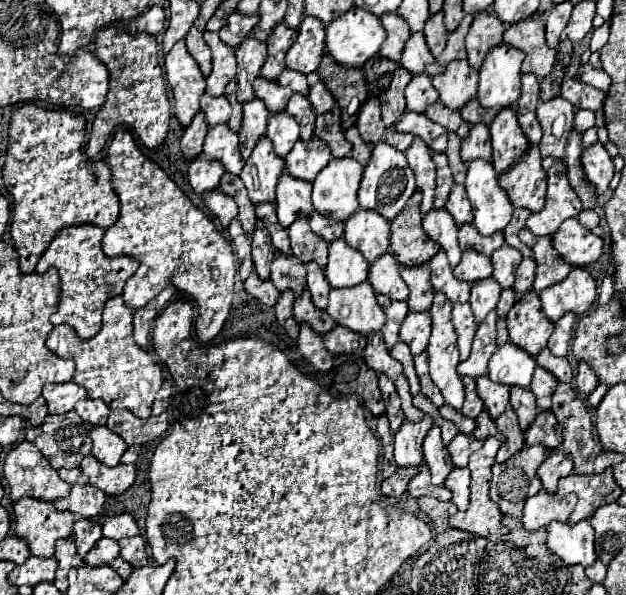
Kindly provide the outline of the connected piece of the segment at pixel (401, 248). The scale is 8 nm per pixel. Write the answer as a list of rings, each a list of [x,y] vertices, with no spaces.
[[[414,192],[414,198],[408,200],[406,208],[398,218],[390,222],[392,238],[390,252],[402,266],[420,266],[430,262],[434,254],[440,250],[434,240],[430,240],[422,230],[422,214],[420,214],[422,194]]]

